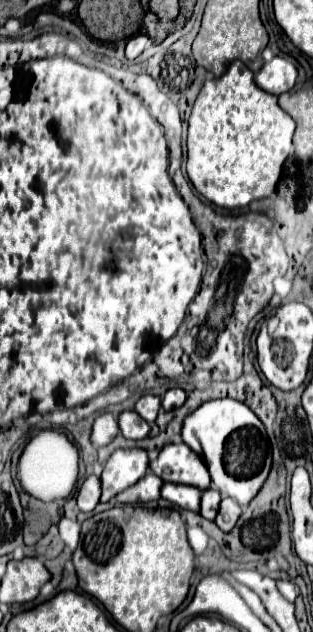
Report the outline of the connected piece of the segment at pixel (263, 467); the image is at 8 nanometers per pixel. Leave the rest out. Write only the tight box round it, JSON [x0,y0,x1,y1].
[181,398,271,506]

